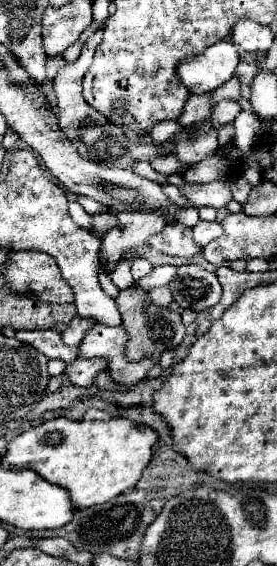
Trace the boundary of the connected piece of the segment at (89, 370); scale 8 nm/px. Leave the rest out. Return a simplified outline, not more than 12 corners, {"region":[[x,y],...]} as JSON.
{"region":[[77,359],[67,367],[73,385],[91,387],[107,371],[105,359]]}

